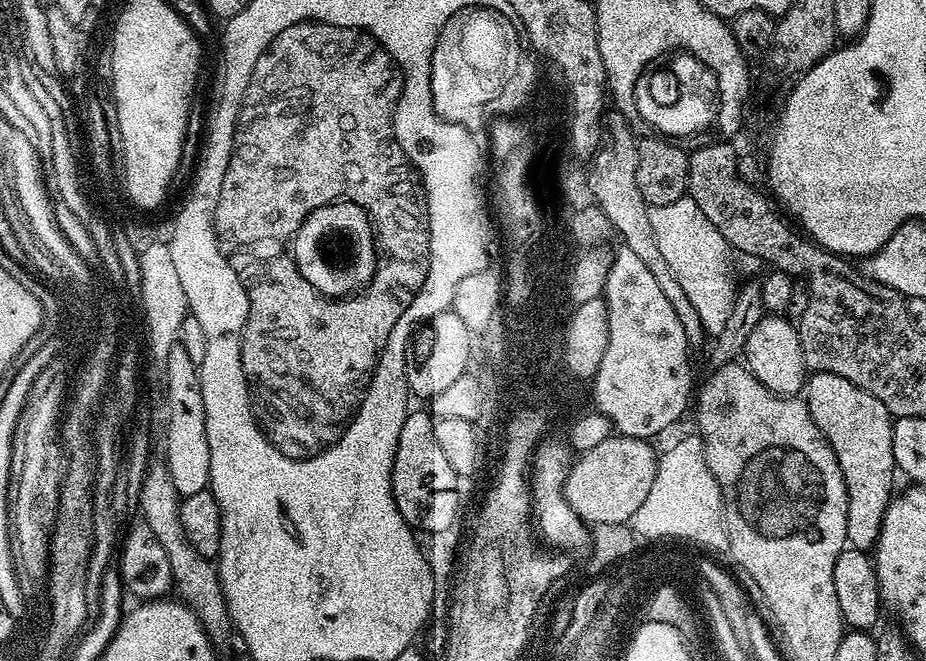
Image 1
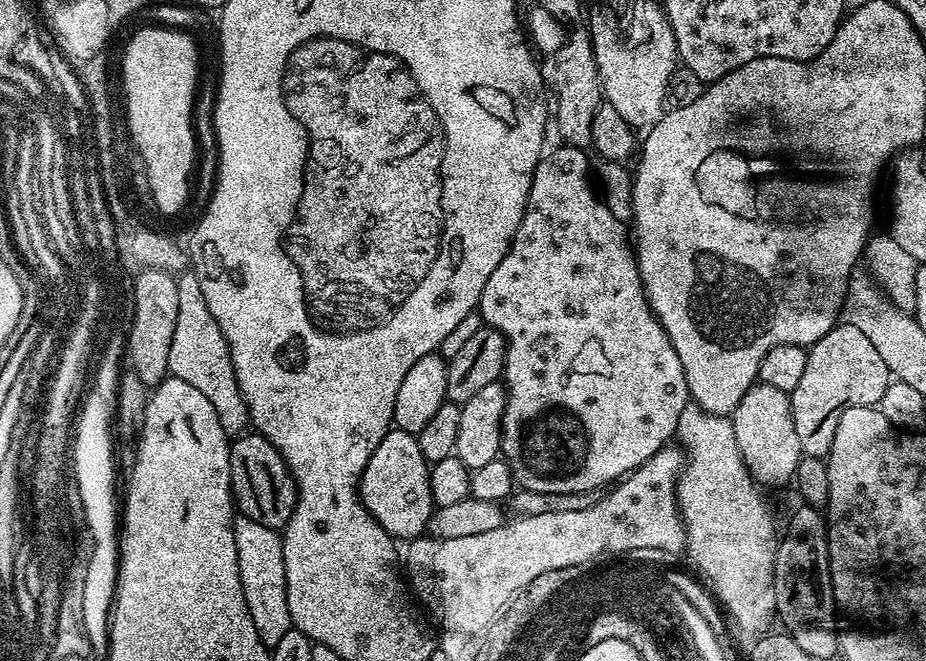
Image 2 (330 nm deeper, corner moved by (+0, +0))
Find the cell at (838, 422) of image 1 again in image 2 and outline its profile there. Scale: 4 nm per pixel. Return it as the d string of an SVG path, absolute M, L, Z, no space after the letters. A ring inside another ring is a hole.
M838 322L826 335L818 338L818 342L807 349L806 371L798 381L798 386L790 393L792 413L794 414L794 431L798 433L800 451L804 456L827 457L830 446L834 442L834 430L838 430L838 418L846 410L854 406L871 408L879 405L882 394L886 394L886 386L890 383L890 373L886 361L874 350L870 338L862 334L855 326Z

